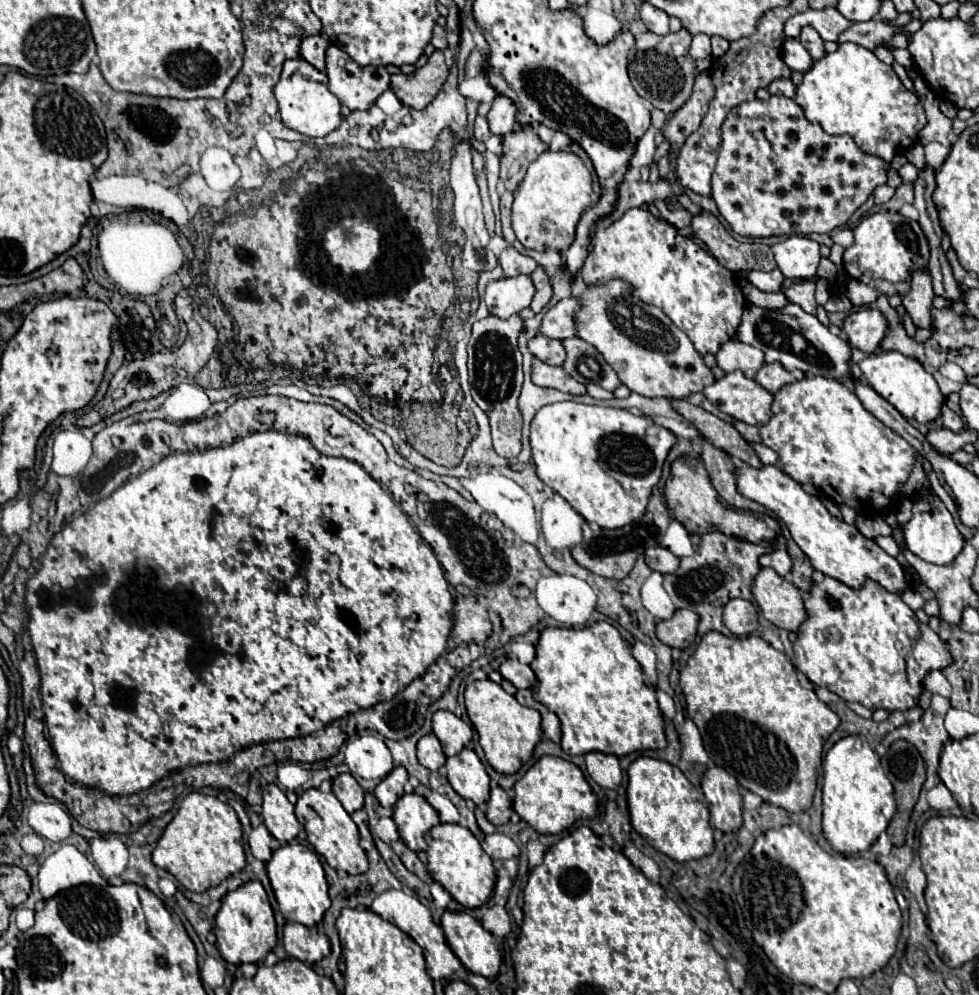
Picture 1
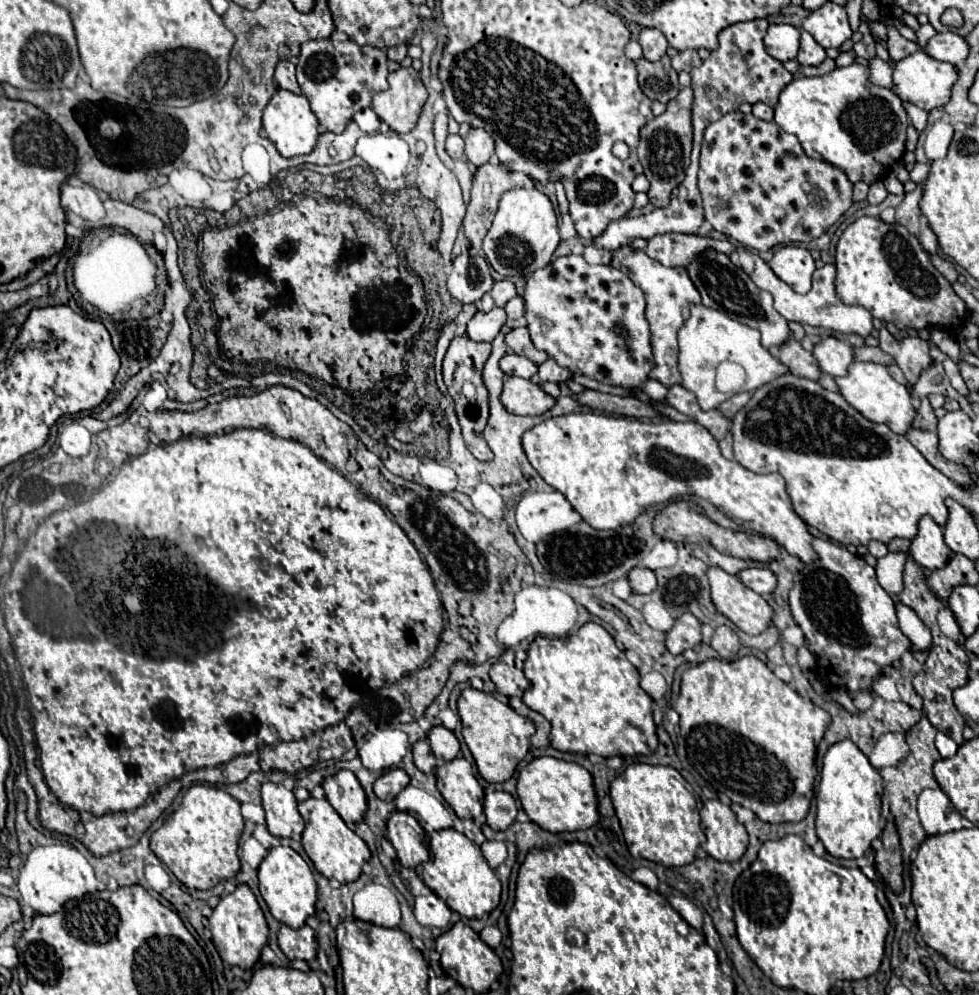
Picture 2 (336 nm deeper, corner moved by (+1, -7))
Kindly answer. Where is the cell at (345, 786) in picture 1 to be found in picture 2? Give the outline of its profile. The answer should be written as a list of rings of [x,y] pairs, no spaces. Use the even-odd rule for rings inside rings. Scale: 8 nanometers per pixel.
[[[339,770],[331,776],[325,776],[321,786],[325,790],[325,798],[349,828],[363,820],[367,812],[367,800],[361,782],[351,770]]]

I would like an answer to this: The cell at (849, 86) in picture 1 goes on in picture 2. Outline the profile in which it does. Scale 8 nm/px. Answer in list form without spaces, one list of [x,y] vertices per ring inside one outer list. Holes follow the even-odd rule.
[[[851,64],[845,68],[835,68],[825,76],[805,78],[795,76],[779,96],[775,106],[775,124],[779,124],[785,132],[795,134],[803,152],[809,158],[821,158],[827,164],[839,168],[847,174],[851,182],[875,182],[891,172],[891,168],[901,160],[905,150],[905,130],[907,130],[907,114],[893,90],[875,86],[869,80],[869,68],[861,64]]]

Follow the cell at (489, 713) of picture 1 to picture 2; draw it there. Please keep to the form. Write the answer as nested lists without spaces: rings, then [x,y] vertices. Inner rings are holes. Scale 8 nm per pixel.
[[[467,688],[459,696],[459,716],[463,724],[463,740],[469,746],[477,770],[487,782],[505,782],[513,776],[517,764],[529,752],[529,738],[535,732],[535,726],[529,718],[513,712],[509,704],[499,702],[491,694],[485,694],[475,688]]]

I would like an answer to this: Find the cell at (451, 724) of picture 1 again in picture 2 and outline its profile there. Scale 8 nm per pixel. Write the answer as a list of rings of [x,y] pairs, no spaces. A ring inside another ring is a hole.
[[[435,726],[427,738],[429,738],[431,750],[439,762],[449,762],[459,754],[459,740],[455,738],[455,734],[451,730],[447,730],[443,726]]]

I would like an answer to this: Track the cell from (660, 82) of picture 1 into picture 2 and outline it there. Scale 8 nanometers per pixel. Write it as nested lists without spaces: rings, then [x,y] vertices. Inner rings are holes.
[[[663,56],[657,62],[649,62],[645,58],[637,60],[637,72],[639,72],[639,86],[651,100],[659,100],[667,104],[677,96],[679,82],[677,72],[671,68],[671,58]]]

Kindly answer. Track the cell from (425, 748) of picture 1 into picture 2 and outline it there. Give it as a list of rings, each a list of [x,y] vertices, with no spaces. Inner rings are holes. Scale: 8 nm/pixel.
[[[419,740],[413,744],[413,758],[415,758],[415,766],[425,772],[425,774],[433,774],[437,762],[435,756],[431,752],[431,746],[427,740]]]

